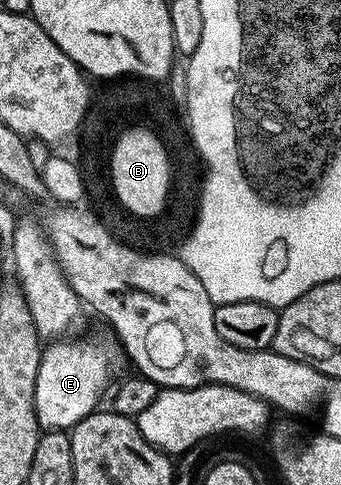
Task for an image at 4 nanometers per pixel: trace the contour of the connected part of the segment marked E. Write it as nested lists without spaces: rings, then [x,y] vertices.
[[[57,339],[40,353],[40,369],[36,379],[36,417],[44,430],[71,430],[82,418],[97,411],[100,395],[108,384],[108,348],[92,340]]]

